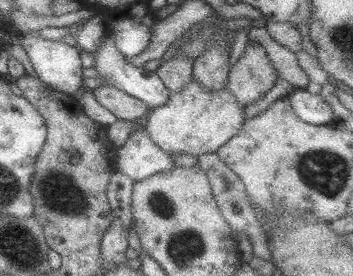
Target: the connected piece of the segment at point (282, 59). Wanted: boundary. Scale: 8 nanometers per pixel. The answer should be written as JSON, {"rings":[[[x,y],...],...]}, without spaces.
{"rings":[[[252,27],[248,33],[249,40],[256,40],[264,49],[277,70],[278,77],[285,79],[297,89],[305,89],[308,85],[308,75],[301,66],[296,53],[286,46],[278,44],[265,27]]]}

